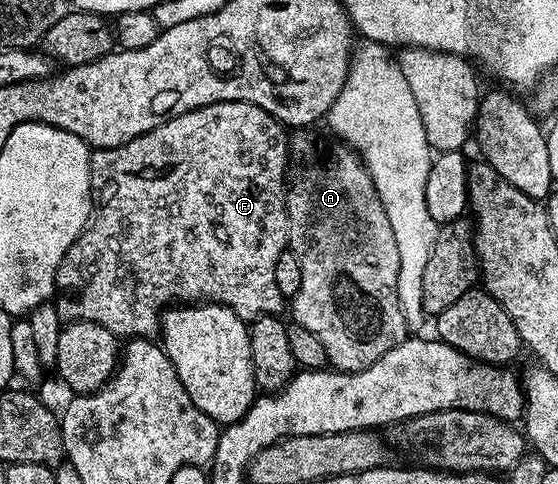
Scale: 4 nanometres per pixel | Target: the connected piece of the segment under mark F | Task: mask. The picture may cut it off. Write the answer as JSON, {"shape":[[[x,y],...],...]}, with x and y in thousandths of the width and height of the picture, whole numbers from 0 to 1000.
{"shape":[[[394,209],[392,213],[366,217],[355,225],[335,229],[328,238],[321,238],[314,246],[306,246],[299,254],[292,254],[285,262],[278,262],[271,271],[249,279],[242,287],[235,287],[224,300],[213,302],[211,308],[167,308],[159,318],[159,395],[163,401],[163,424],[170,438],[165,442],[163,455],[154,465],[152,475],[134,494],[134,502],[127,502],[120,527],[113,527],[113,543],[106,543],[102,595],[99,599],[99,628],[104,651],[118,665],[161,663],[163,667],[177,667],[185,676],[192,676],[192,684],[199,684],[213,700],[237,700],[242,696],[274,700],[287,690],[289,659],[296,640],[305,636],[312,626],[380,626],[384,630],[405,630],[407,636],[421,643],[421,651],[428,651],[432,661],[441,667],[452,665],[457,655],[502,649],[505,645],[502,638],[504,628],[507,628],[507,616],[500,593],[493,585],[493,543],[500,543],[500,527],[513,521],[518,502],[518,455],[514,452],[514,436],[511,434],[511,401],[514,397],[511,339],[518,333],[518,316],[522,318],[522,291],[514,281],[513,260],[495,250],[478,229],[471,229],[471,221],[452,217],[450,213],[435,213],[434,209]]]}

